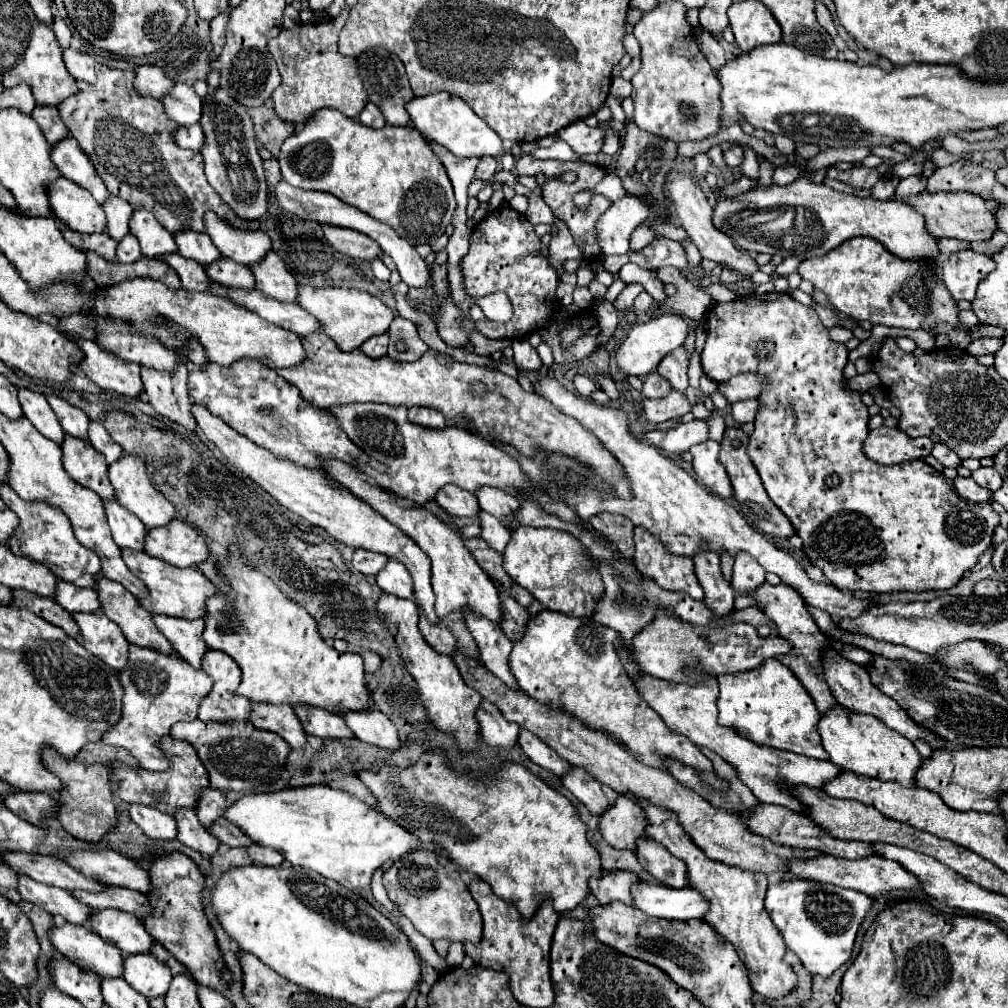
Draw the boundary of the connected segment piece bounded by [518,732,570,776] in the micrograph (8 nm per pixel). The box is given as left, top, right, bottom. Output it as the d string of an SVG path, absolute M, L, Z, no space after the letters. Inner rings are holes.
M520 732L518 744L534 764L554 772L556 776L564 776L570 772L570 764L566 760L560 760L560 756L556 756L556 752L552 752L552 748L548 748L542 740L536 740L532 732Z

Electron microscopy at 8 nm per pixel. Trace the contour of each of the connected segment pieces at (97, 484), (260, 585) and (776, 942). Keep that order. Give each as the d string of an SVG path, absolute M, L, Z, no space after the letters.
M66 436L62 446L62 464L78 484L94 490L104 502L114 500L114 488L108 480L108 466L88 442Z
M232 548L232 554L224 562L208 558L204 564L200 564L200 570L218 588L218 596L212 596L208 600L208 612L204 618L206 620L204 640L212 650L226 652L240 666L242 682L236 690L238 696L244 696L250 702L266 702L266 704L290 704L290 706L304 704L340 716L344 716L346 712L368 712L374 708L372 692L368 684L364 684L362 658L350 652L340 654L326 640L322 640L316 628L316 620L300 604L284 596L268 576L244 564L238 548Z
M636 800L636 804L646 812L648 816L648 836L660 842L668 852L672 852L676 858L686 862L690 872L692 888L708 896L712 902L712 912L708 912L708 924L716 930L718 936L722 936L724 942L732 944L748 968L750 984L756 994L760 994L764 1000L774 1002L788 994L792 994L798 986L798 978L790 964L784 962L784 940L780 940L780 932L776 932L776 926L772 924L766 908L764 908L764 896L768 890L766 876L760 876L758 872L744 872L740 868L732 868L724 862L716 862L708 858L684 832L680 826L676 812L670 812L662 806L656 806L648 800Z

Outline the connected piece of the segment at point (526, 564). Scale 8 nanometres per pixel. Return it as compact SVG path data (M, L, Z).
M520 526L504 550L504 570L544 608L576 618L592 618L596 604L604 594L602 576L598 574L592 558L584 552L580 540L564 530Z

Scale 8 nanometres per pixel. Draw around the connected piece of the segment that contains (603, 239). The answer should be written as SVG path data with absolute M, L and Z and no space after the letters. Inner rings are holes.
M624 196L616 200L596 222L598 246L604 256L626 254L632 230L644 222L644 200Z

